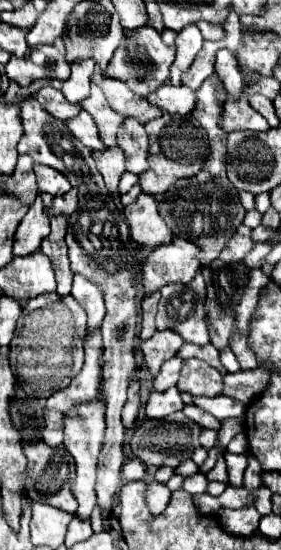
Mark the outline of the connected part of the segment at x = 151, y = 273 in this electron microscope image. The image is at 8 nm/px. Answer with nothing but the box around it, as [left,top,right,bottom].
[140,238,200,292]

